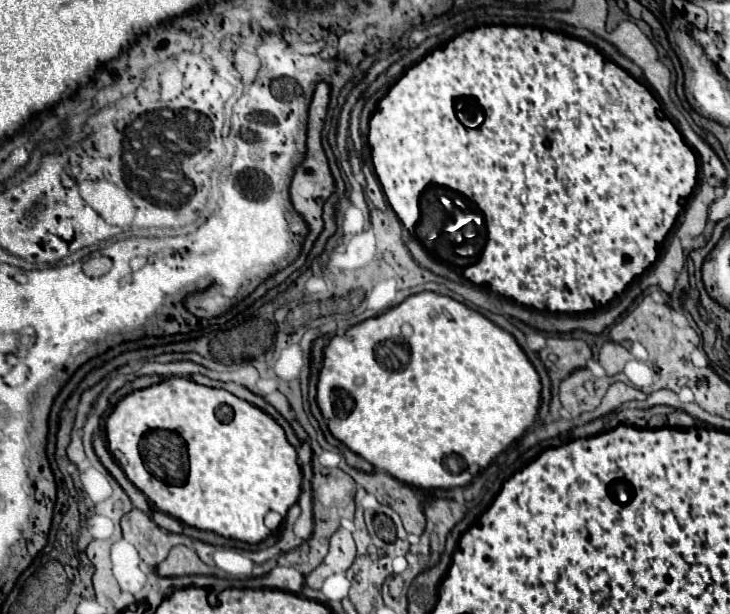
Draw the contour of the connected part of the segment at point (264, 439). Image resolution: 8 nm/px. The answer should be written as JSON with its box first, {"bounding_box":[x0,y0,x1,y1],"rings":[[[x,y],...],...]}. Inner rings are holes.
{"bounding_box":[106,378,302,544],"rings":[[[166,378],[158,384],[152,384],[148,388],[142,388],[142,390],[134,390],[130,394],[126,394],[116,406],[114,410],[110,412],[110,416],[106,418],[106,440],[108,440],[108,450],[114,454],[116,462],[120,464],[120,468],[126,472],[128,480],[146,494],[146,498],[152,502],[152,506],[160,512],[166,512],[170,516],[174,516],[176,520],[188,524],[188,526],[194,526],[198,530],[210,530],[210,532],[216,532],[220,536],[226,536],[226,538],[234,538],[234,540],[242,540],[242,542],[250,542],[250,544],[256,544],[256,542],[262,542],[266,536],[268,536],[268,528],[264,524],[264,516],[274,510],[282,516],[286,516],[288,508],[298,500],[298,494],[300,494],[300,482],[302,482],[302,474],[300,474],[300,466],[296,462],[296,450],[294,446],[286,440],[286,434],[282,430],[282,426],[278,426],[264,410],[252,406],[250,402],[222,390],[222,388],[210,388],[210,386],[202,386],[202,384],[196,384],[194,380],[190,378]],[[222,406],[228,406],[232,408],[232,420],[226,420],[224,422],[224,416],[218,414],[218,410]]]}

